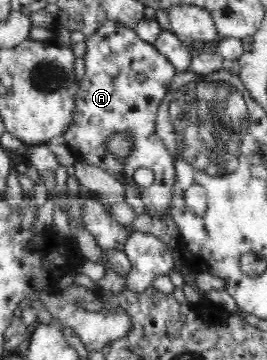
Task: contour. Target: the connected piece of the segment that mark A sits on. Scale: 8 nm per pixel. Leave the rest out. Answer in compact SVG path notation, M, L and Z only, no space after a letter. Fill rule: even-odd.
M111 20L86 36L84 64L85 75L74 100L73 123L63 134L65 157L86 161L109 172L124 186L134 187L140 193L152 218L168 217L176 173L172 155L155 133L155 124L158 107L176 74L174 66L153 44L144 42L134 28ZM138 74L142 74L144 80L138 80ZM118 131L132 135L132 148L126 160L117 160L105 146L105 140ZM138 168L148 168L154 173L154 183L148 188L141 188L134 182L132 176Z

